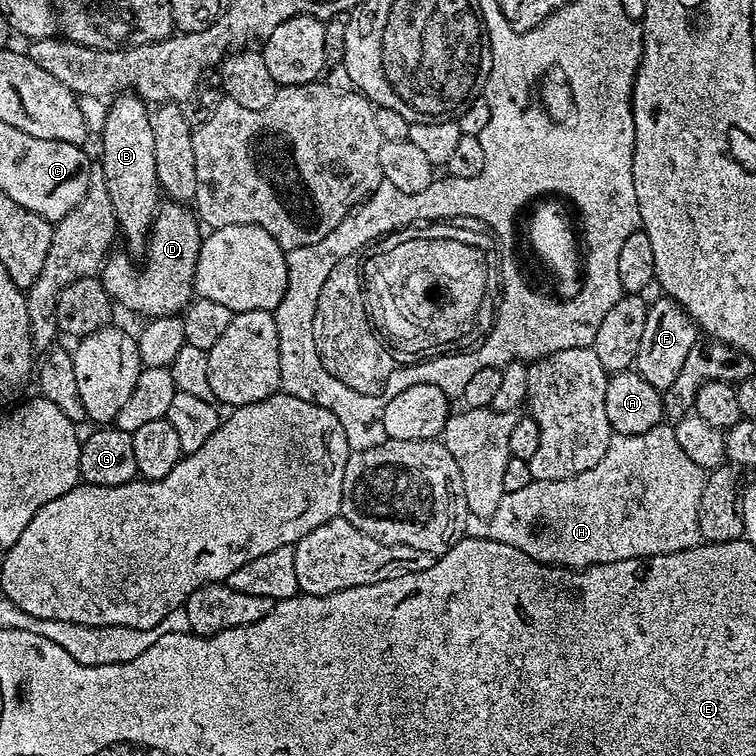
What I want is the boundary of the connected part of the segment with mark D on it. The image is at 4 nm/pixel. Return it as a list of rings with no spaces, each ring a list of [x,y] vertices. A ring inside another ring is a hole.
[[[164,202],[156,209],[156,221],[152,223],[152,231],[148,233],[148,246],[143,253],[144,265],[136,269],[128,259],[127,251],[113,251],[100,269],[99,279],[106,286],[113,301],[120,304],[128,312],[137,312],[143,318],[154,316],[174,316],[183,313],[194,296],[196,282],[196,263],[202,239],[202,225],[193,209],[180,202]]]

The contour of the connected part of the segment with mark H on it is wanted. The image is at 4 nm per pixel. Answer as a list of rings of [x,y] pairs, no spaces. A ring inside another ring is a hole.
[[[661,422],[654,430],[646,430],[646,434],[630,434],[629,436],[612,435],[610,446],[606,446],[606,455],[598,466],[590,466],[590,470],[582,470],[582,474],[574,474],[570,478],[561,480],[533,480],[530,486],[523,490],[505,492],[502,502],[498,502],[498,510],[490,514],[490,518],[478,518],[478,514],[468,514],[466,518],[465,537],[473,540],[493,540],[502,542],[506,546],[514,546],[522,550],[530,558],[534,558],[545,566],[559,566],[579,570],[588,568],[591,564],[609,564],[610,562],[622,562],[630,558],[642,558],[643,556],[665,556],[681,552],[687,548],[694,548],[701,543],[698,530],[698,502],[702,502],[702,490],[706,472],[699,464],[695,464],[684,449],[684,445],[676,440],[674,427]]]

